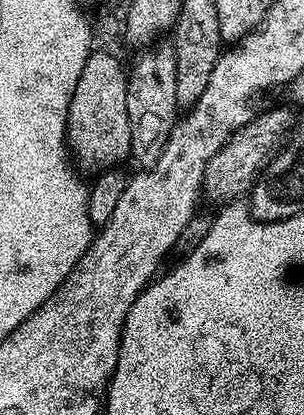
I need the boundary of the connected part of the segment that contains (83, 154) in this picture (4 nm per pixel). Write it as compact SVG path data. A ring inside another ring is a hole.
M92 51L80 73L68 106L66 147L82 170L102 172L129 158L130 125L127 119L128 75L124 65L107 52ZM85 169L85 170L84 170Z

